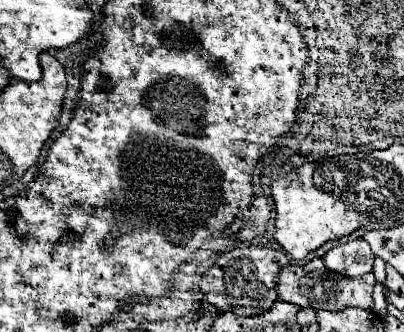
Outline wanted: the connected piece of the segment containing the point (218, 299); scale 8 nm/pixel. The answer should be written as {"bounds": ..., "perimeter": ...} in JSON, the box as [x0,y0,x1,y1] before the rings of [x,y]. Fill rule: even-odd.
{"bounds":[199,245,289,315],"perimeter":[[[245,245],[237,247],[229,253],[221,253],[215,265],[201,275],[199,289],[211,305],[215,305],[219,311],[231,311],[235,315],[259,315],[271,309],[271,305],[277,301],[275,293],[275,281],[281,267],[285,267],[289,259],[283,251],[259,247],[259,245]]]}

